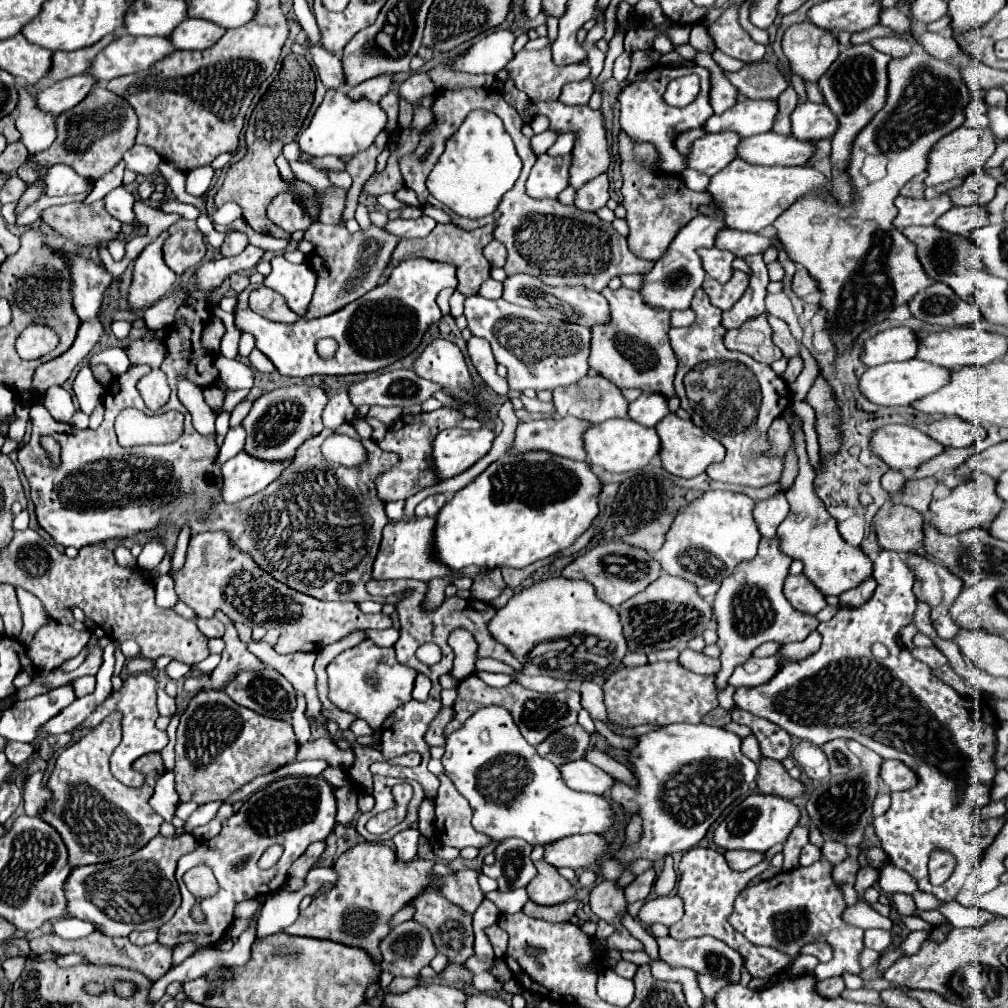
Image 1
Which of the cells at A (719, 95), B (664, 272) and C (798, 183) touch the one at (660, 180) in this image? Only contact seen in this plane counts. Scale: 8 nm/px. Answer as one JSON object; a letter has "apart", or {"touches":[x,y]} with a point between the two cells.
{"A":"apart","B":{"touches":[675,237]},"C":{"touches":[705,203]}}

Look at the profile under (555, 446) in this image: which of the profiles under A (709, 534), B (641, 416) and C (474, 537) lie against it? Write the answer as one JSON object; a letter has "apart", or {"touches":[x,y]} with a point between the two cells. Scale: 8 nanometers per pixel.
{"A":"apart","B":"apart","C":{"touches":[550,453]}}

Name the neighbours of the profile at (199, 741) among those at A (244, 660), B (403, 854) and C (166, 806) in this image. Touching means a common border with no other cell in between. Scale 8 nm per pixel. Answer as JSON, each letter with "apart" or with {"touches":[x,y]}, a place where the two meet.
{"A":{"touches":[208,689]},"B":"apart","C":{"touches":[175,787]}}

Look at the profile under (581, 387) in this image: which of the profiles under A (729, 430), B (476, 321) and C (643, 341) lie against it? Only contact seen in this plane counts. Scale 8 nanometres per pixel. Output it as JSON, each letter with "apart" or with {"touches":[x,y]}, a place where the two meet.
{"A":"apart","B":{"touches":[569,384]},"C":{"touches":[611,381]}}

